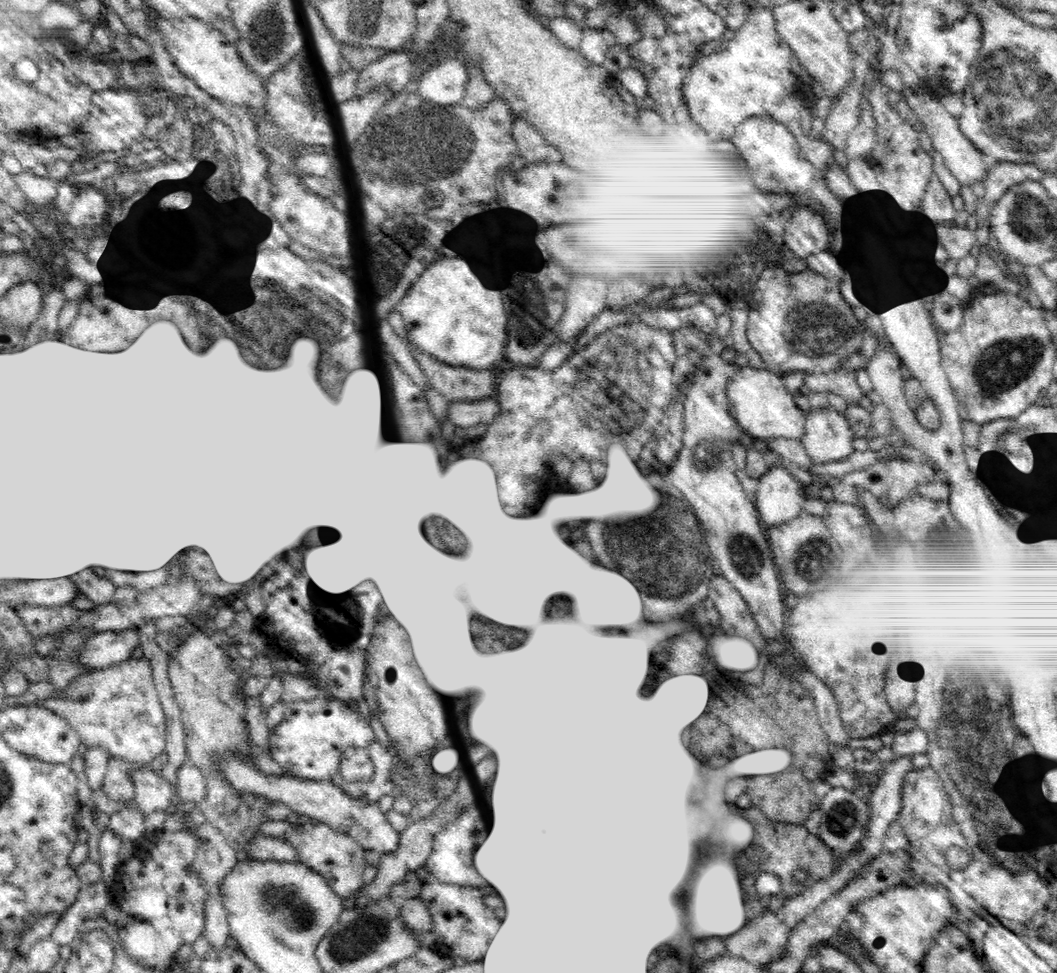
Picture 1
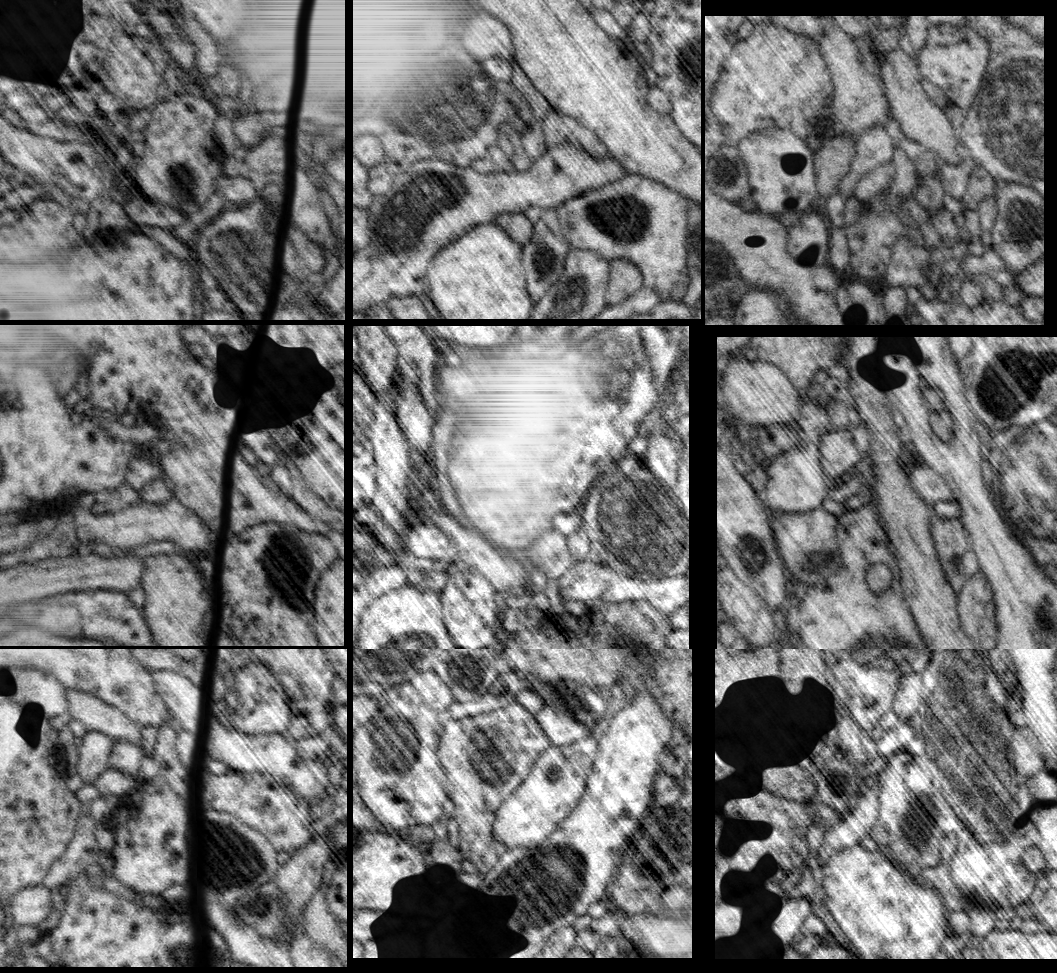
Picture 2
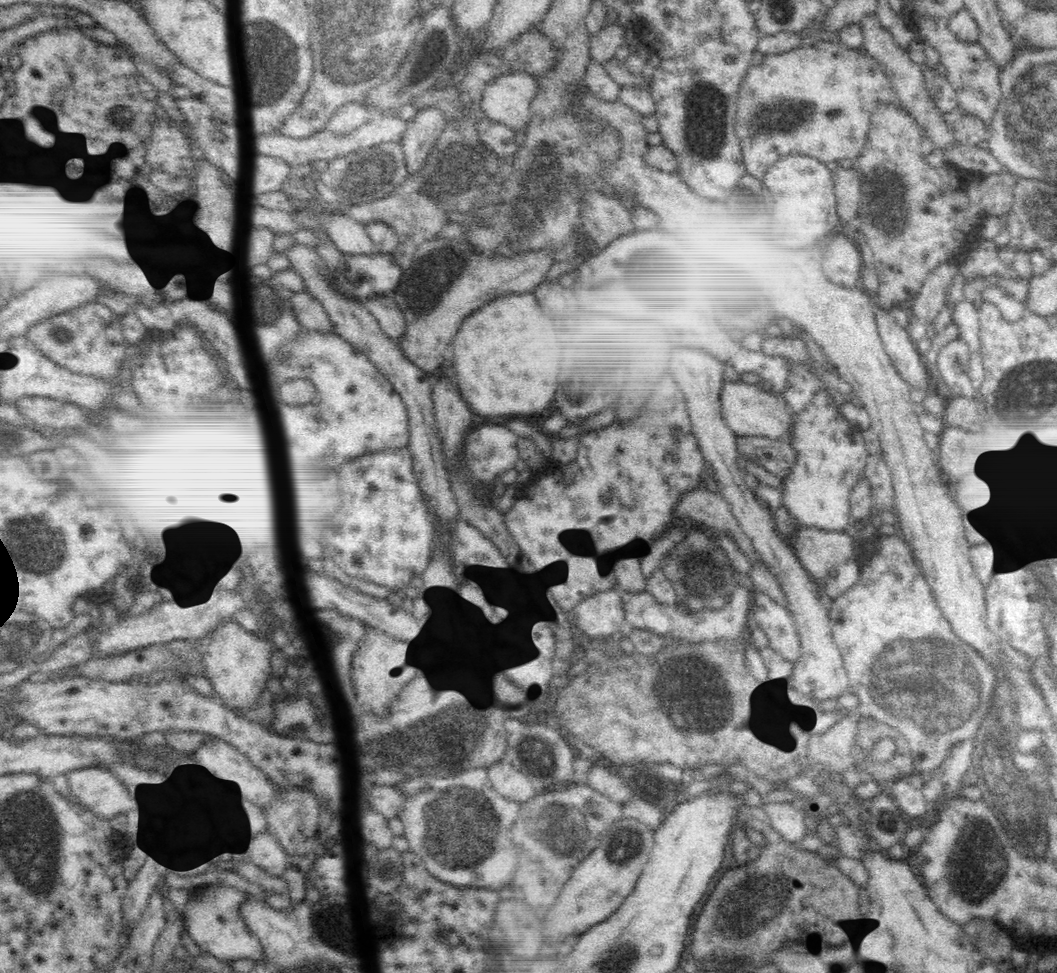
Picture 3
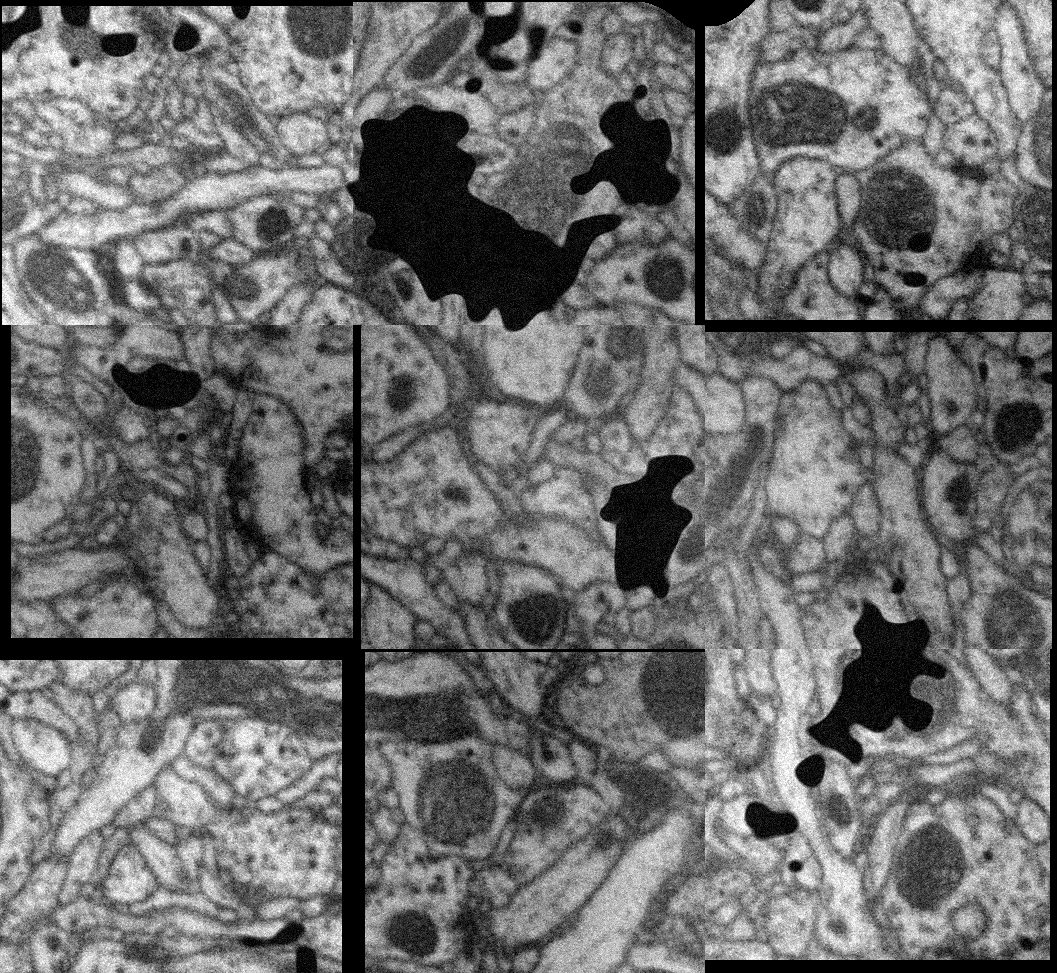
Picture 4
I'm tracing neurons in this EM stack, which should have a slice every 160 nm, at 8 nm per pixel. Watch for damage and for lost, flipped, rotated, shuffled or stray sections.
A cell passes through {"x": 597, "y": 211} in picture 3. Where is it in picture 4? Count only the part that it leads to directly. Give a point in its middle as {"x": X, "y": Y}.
{"x": 631, "y": 226}

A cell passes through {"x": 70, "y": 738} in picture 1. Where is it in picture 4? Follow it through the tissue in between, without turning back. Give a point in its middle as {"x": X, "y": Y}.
{"x": 42, "y": 747}

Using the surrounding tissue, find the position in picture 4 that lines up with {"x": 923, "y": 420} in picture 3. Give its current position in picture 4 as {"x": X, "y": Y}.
{"x": 918, "y": 445}

